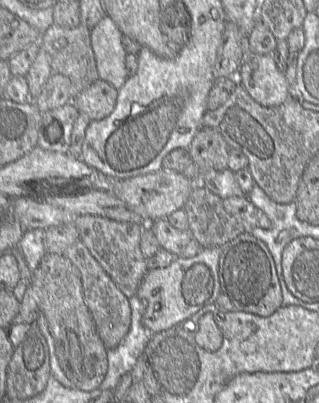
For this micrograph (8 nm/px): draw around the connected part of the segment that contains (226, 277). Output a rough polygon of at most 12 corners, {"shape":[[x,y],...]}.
{"shape":[[250,230],[222,246],[221,292],[234,310],[282,306],[274,259]]}

